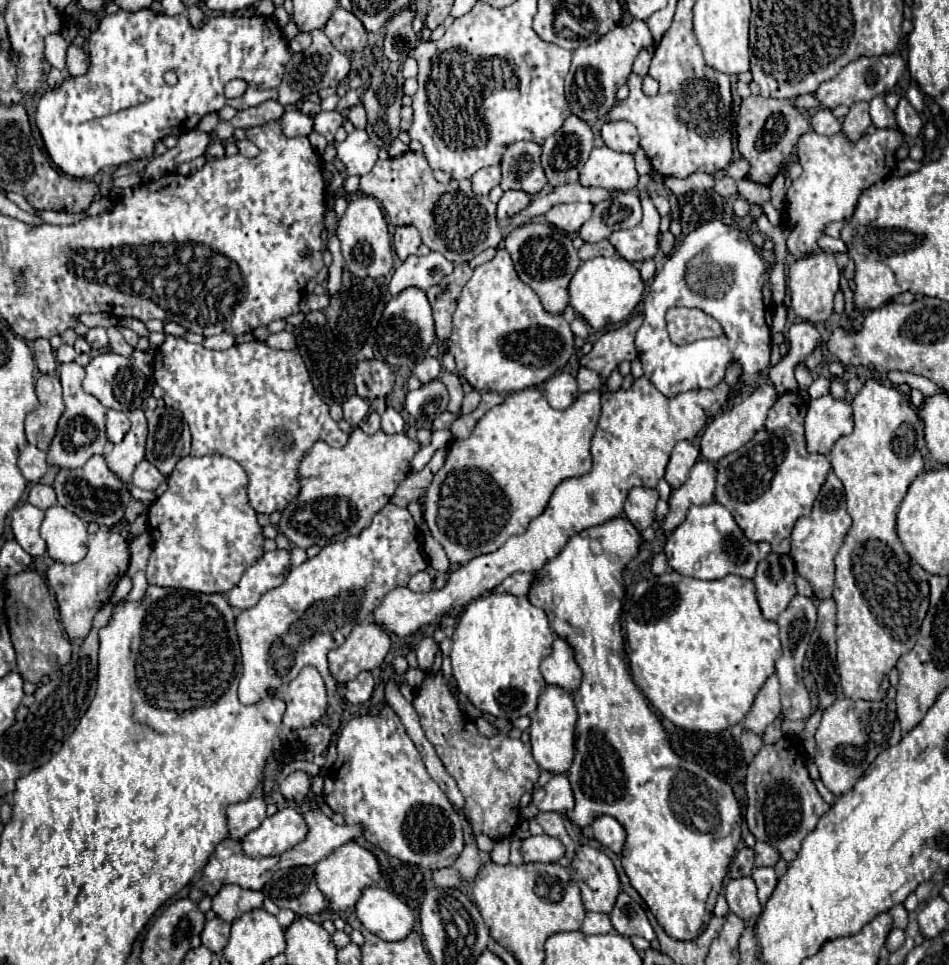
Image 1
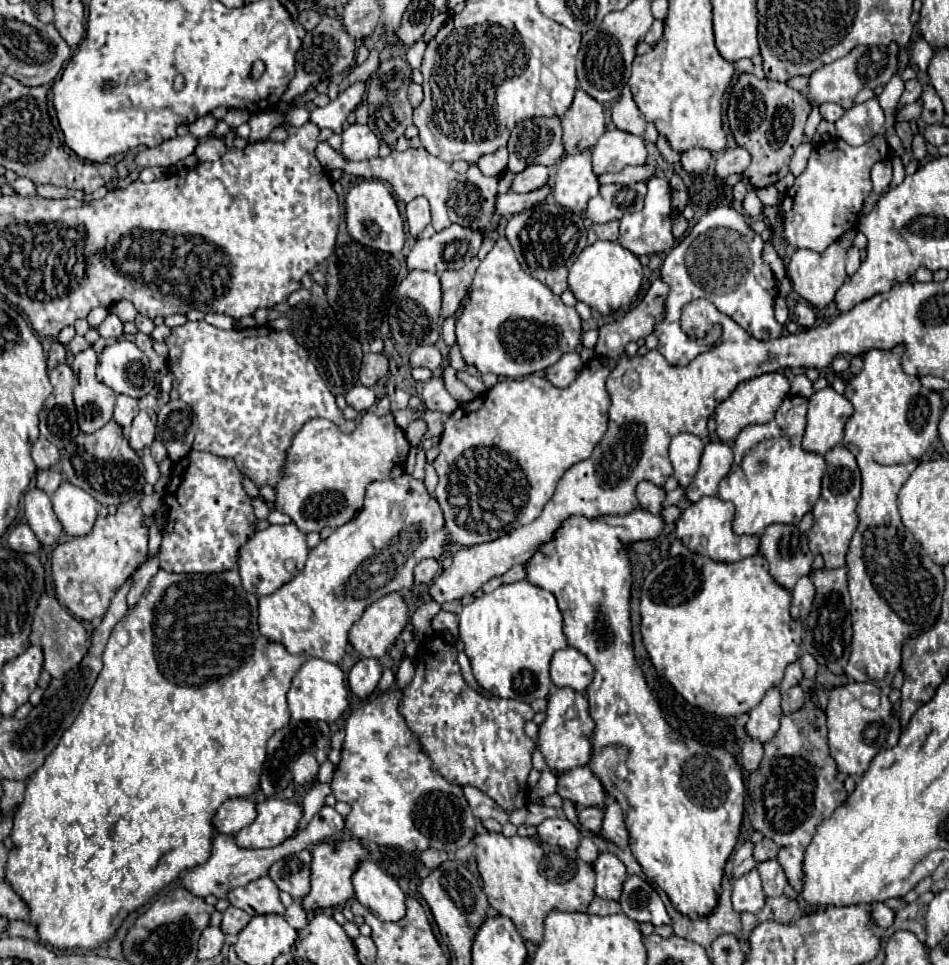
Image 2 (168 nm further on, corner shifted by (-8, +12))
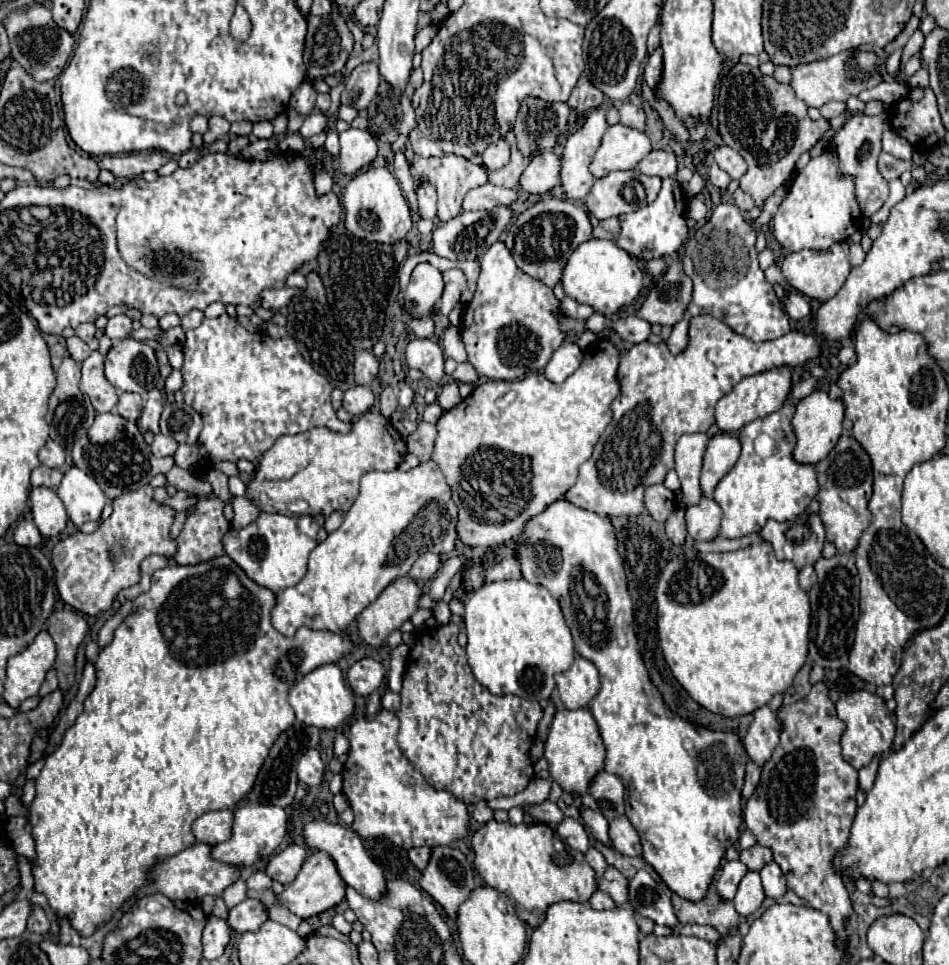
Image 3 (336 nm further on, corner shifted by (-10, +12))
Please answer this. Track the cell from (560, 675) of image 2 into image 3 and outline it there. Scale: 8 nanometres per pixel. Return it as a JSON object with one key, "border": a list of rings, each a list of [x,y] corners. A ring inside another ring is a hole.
{"border":[[[576,654],[574,664],[566,672],[556,674],[556,688],[566,708],[584,708],[600,688],[598,670],[590,660]]]}

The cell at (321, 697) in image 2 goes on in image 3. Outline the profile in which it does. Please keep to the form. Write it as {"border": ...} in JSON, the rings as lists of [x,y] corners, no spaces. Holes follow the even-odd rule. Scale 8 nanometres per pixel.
{"border":[[[322,664],[308,672],[288,694],[288,702],[296,712],[296,718],[306,726],[330,730],[340,726],[354,712],[354,694],[344,680],[342,670],[336,664]]]}

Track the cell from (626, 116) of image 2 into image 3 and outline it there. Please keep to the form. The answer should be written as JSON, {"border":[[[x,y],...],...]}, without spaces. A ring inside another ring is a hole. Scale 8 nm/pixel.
{"border":[[[624,102],[624,104],[620,104],[618,112],[620,112],[620,124],[644,132],[646,116],[644,116],[644,110],[640,106],[636,106],[632,102]]]}

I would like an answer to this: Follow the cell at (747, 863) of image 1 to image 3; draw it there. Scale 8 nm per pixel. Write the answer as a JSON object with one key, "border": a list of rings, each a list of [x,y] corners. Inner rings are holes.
{"border":[[[732,860],[732,862],[726,862],[722,866],[722,874],[720,874],[720,880],[718,880],[718,894],[724,898],[724,900],[732,900],[736,890],[738,890],[738,884],[740,880],[744,878],[744,874],[748,872],[746,864],[742,864],[740,860]]]}

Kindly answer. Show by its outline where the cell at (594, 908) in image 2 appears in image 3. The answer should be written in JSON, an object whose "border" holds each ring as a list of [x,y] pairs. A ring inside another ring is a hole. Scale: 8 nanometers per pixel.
{"border":[[[596,890],[596,892],[592,894],[592,898],[590,898],[590,906],[592,906],[594,910],[612,910],[612,908],[616,908],[614,900],[612,900],[608,894],[600,892],[600,890]]]}

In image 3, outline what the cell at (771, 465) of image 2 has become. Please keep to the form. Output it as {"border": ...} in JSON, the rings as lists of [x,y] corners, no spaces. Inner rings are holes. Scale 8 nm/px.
{"border":[[[746,442],[742,446],[742,454],[736,462],[736,466],[720,480],[714,492],[714,500],[724,510],[722,520],[722,538],[742,538],[748,534],[758,532],[766,520],[776,522],[788,522],[790,518],[798,518],[808,504],[818,494],[818,480],[816,480],[816,468],[812,464],[800,464],[790,456],[784,456],[780,452],[770,454],[768,458],[760,458],[750,450],[746,454]],[[758,510],[778,510],[778,512],[758,512]]]}

